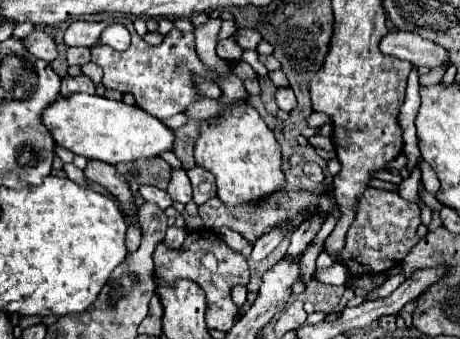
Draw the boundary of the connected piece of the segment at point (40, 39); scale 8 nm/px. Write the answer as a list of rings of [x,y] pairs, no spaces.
[[[35,28],[29,36],[25,36],[23,44],[33,56],[37,56],[45,62],[53,62],[57,58],[57,48],[55,48],[53,38],[49,34],[45,34],[41,28]]]

